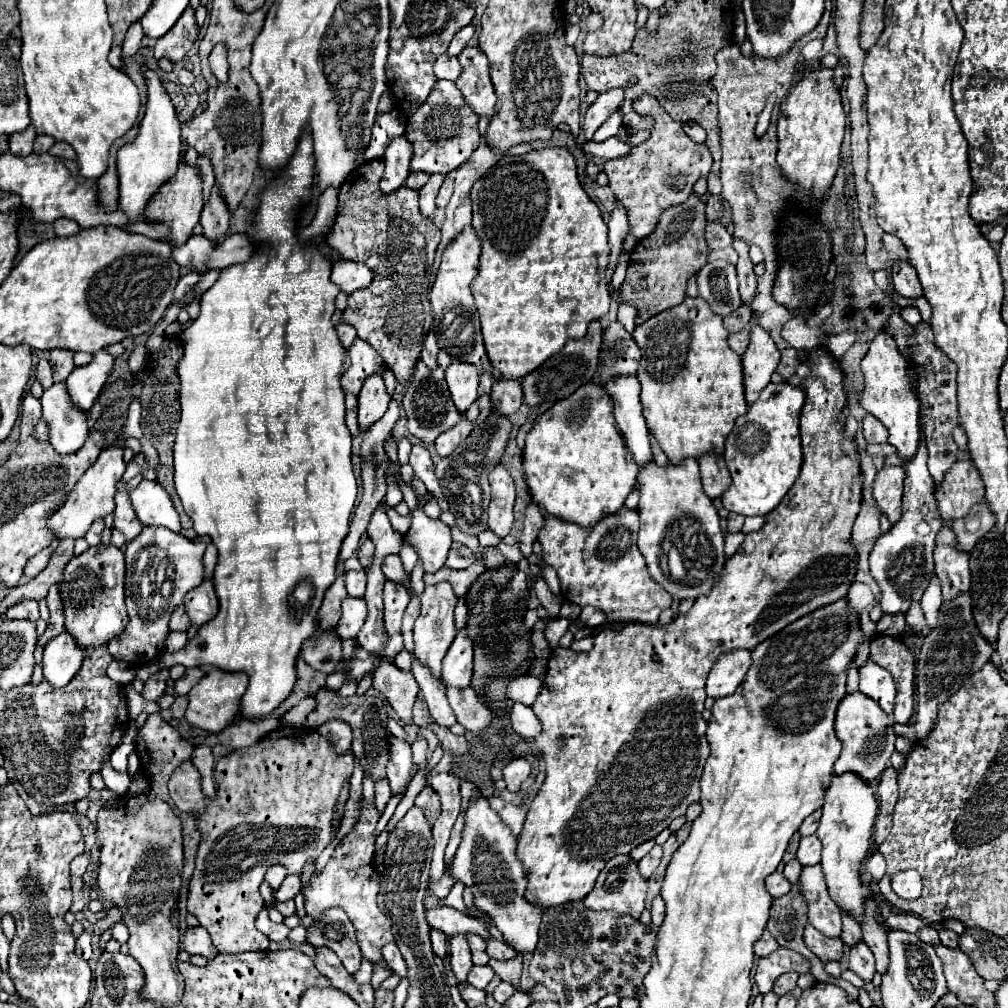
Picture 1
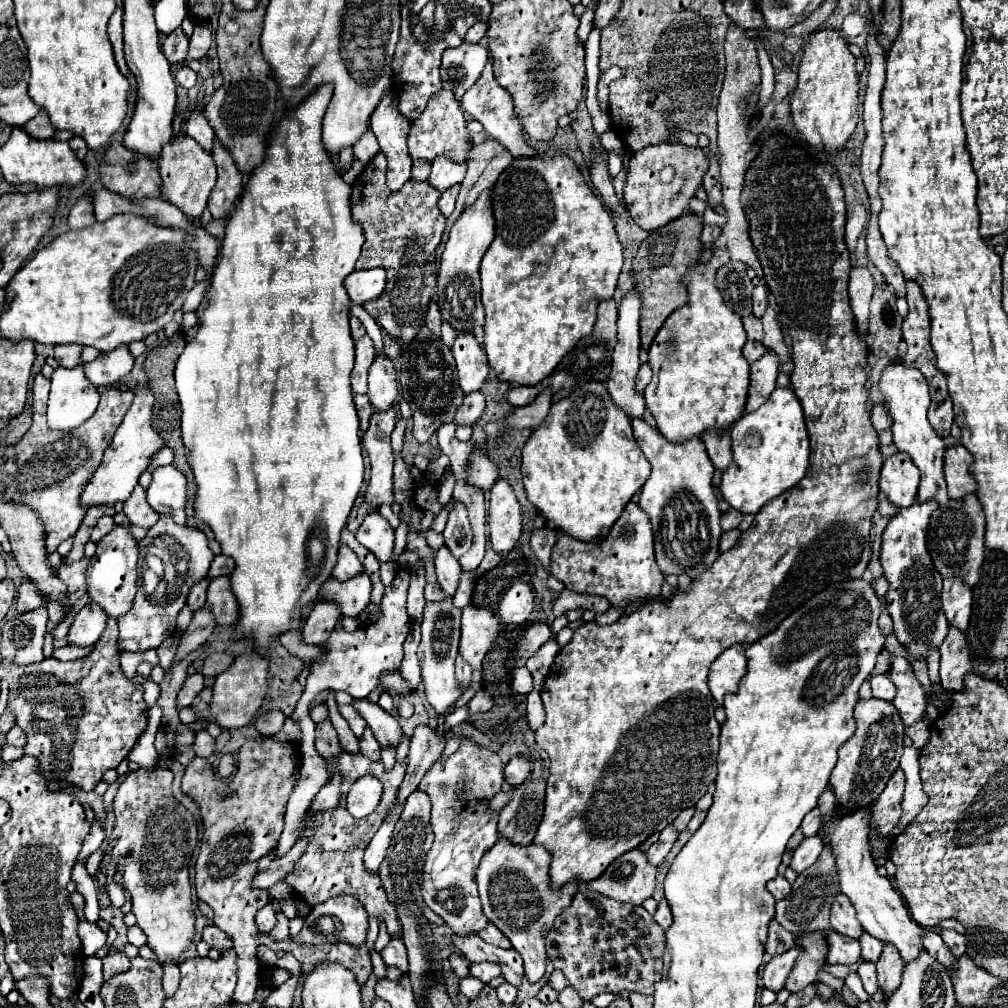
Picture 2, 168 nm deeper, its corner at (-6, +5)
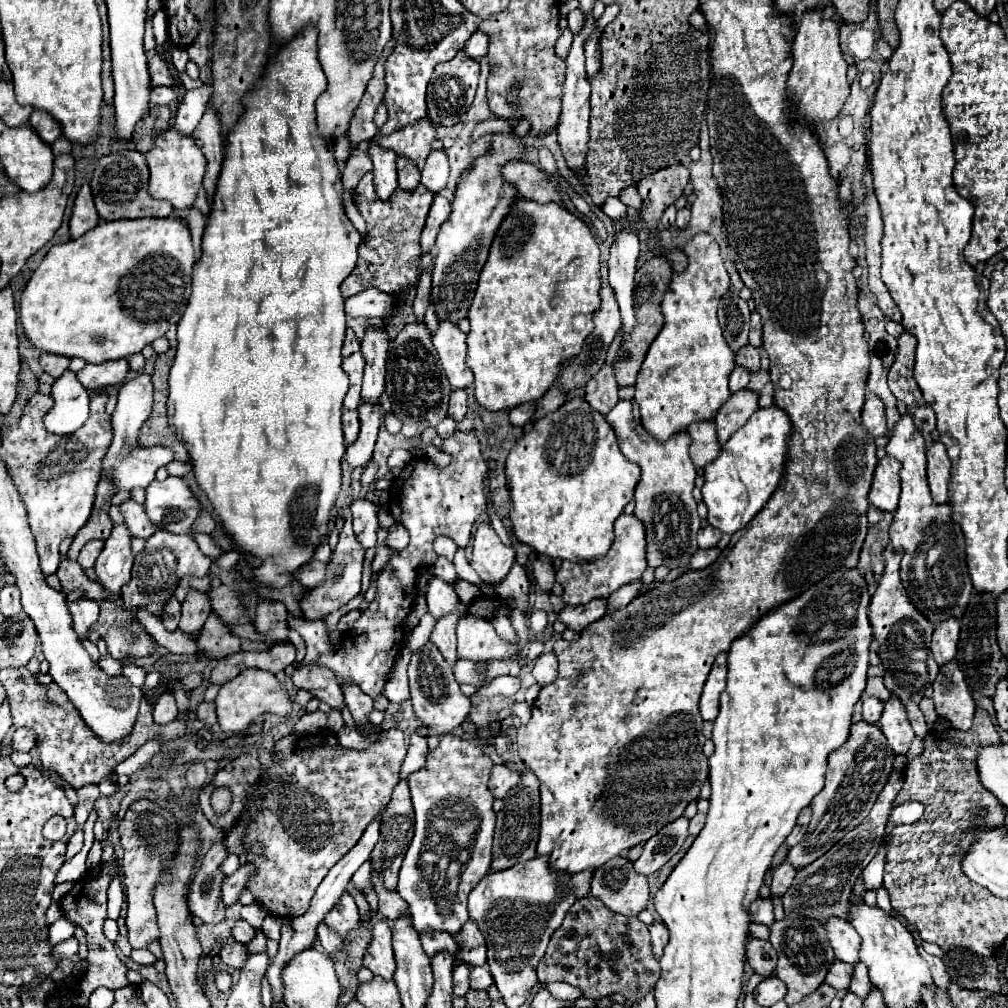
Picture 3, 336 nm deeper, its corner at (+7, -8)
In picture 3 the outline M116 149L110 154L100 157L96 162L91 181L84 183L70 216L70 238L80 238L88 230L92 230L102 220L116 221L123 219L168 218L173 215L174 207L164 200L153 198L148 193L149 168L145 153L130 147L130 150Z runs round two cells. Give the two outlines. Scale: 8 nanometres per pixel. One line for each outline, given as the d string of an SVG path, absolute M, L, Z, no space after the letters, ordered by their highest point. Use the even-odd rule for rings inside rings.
M130 147L130 150L116 149L110 154L100 157L96 162L90 189L96 210L103 221L141 218L168 218L173 215L174 207L164 200L153 198L148 193L149 168L145 153Z
M89 183L83 184L75 199L69 221L71 239L80 238L102 221L96 210Z

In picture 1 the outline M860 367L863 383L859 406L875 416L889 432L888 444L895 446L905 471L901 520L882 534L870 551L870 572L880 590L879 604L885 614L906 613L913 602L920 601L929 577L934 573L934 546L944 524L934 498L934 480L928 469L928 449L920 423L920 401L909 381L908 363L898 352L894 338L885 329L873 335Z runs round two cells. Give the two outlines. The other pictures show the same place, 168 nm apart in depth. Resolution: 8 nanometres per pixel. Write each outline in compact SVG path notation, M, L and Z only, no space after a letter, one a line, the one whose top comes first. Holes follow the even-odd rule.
M880 329L873 335L860 367L863 383L858 392L861 395L858 397L859 406L886 426L889 432L888 444L895 446L899 457L904 461L917 451L921 427L920 401L912 391L908 363L898 352L894 338L885 329Z
M922 426L917 451L902 461L901 467L905 471L901 520L879 536L869 556L870 572L881 589L879 604L885 614L906 613L913 602L922 598L929 577L934 573L934 546L944 524L936 507L936 489L928 469L928 449Z

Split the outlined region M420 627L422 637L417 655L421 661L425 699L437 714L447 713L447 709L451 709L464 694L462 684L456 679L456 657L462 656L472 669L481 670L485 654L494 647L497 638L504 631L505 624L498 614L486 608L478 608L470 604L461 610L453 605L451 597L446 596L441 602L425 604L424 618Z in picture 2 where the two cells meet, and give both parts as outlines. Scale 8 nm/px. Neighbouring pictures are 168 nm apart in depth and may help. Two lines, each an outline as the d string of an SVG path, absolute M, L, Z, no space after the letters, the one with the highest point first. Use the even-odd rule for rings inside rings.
M446 596L441 602L426 603L424 618L420 626L422 631L417 655L421 667L421 676L425 699L439 713L447 713L464 694L462 684L456 679L456 657L459 655L462 610L453 605L453 599Z
M473 604L465 606L462 609L459 655L472 669L481 670L485 654L494 647L504 628L498 614Z

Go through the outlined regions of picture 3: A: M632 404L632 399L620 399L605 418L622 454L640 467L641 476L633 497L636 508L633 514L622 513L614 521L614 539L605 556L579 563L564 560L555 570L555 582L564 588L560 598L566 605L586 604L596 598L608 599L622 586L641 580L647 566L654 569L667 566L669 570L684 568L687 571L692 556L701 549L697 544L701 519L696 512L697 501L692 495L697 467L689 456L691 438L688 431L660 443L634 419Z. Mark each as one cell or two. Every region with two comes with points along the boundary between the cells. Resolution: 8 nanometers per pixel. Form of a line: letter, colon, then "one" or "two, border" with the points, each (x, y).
A: two, border (633, 515), (641, 521), (644, 528), (645, 560), (647, 565)

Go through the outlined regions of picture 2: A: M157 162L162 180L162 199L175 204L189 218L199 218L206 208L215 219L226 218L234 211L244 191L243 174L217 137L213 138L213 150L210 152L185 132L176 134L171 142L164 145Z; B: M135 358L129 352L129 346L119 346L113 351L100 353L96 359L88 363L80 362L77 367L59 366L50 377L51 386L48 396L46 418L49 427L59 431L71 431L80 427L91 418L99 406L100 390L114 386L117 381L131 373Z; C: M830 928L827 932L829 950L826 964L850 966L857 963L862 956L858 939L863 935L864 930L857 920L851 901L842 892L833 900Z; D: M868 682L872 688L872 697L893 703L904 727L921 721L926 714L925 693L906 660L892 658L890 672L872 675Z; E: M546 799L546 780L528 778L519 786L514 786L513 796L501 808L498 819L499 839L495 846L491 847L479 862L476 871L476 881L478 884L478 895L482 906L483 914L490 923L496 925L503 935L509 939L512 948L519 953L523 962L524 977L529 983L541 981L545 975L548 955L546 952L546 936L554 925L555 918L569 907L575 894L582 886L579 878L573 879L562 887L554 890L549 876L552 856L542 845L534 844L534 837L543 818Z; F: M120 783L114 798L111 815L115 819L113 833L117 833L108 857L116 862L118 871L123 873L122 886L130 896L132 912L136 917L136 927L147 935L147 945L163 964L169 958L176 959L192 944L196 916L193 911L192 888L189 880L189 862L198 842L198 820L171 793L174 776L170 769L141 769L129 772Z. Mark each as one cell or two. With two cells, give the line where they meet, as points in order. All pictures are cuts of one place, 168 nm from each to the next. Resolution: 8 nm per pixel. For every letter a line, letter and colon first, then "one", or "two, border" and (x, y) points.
A: two, border (212, 152), (211, 156), (216, 166), (216, 178), (208, 195), (208, 207)
B: two, border (84, 363), (84, 374), (99, 390)
C: two, border (831, 930), (844, 934), (857, 940)
D: two, border (888, 674), (895, 688), (892, 701)
E: two, border (499, 836), (514, 845), (524, 846), (526, 844), (533, 844)
F: one

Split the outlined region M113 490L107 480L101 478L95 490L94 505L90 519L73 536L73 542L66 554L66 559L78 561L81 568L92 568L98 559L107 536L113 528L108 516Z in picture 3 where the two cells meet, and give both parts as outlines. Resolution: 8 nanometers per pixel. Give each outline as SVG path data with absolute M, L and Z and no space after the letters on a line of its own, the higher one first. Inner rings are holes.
M101 478L95 490L95 500L90 519L76 533L76 536L73 536L74 540L66 554L66 559L77 561L80 550L90 540L100 539L106 541L113 528L113 523L108 516L112 497L113 490L111 490L110 484L107 480Z
M100 539L90 540L90 542L83 546L77 559L78 564L80 564L81 568L92 568L98 559L103 546L104 541Z

